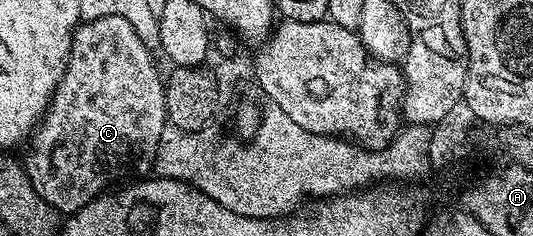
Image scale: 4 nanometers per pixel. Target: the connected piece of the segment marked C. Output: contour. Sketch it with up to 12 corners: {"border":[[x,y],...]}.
{"border":[[81,21],[22,158],[77,214],[153,173],[168,109],[145,35]]}

